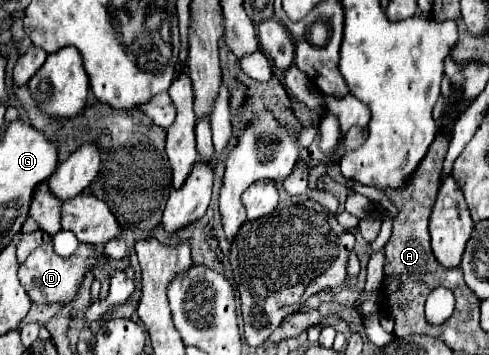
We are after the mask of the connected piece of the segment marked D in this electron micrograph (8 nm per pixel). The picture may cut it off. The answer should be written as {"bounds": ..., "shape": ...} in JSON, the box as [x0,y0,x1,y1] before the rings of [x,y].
{"bounds":[18,240,110,304],"shape":[[[48,240],[26,258],[26,262],[18,270],[18,278],[20,278],[22,286],[26,288],[30,302],[34,302],[34,304],[70,304],[76,298],[78,288],[82,286],[82,280],[86,278],[86,274],[94,268],[104,268],[108,262],[110,262],[110,256],[94,244],[78,244],[78,250],[72,256],[64,258],[54,252],[52,240]]]}

